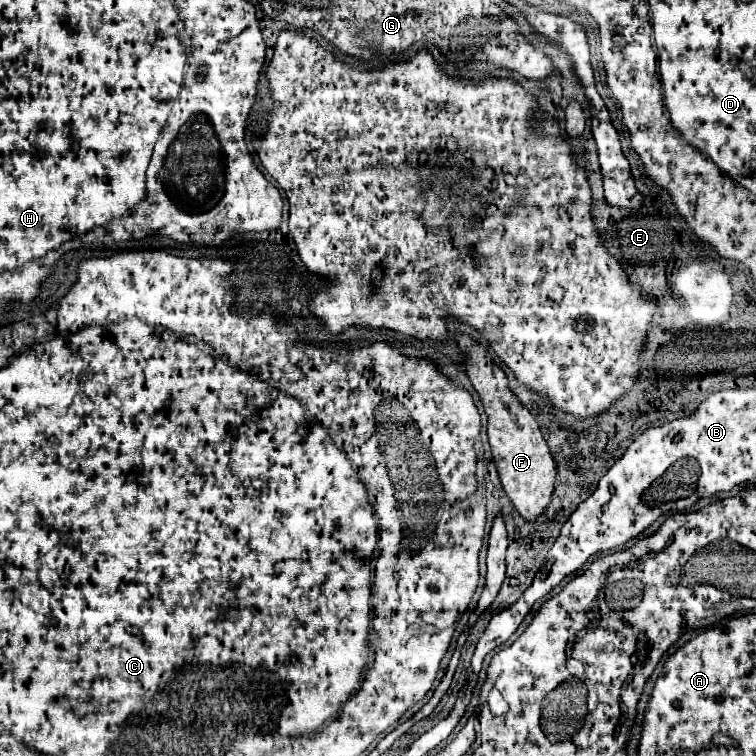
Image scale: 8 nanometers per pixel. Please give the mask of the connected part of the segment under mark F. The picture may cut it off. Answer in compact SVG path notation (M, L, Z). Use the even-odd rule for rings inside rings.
M464 338L458 342L460 350L466 354L466 372L468 378L478 392L484 412L488 416L488 442L492 450L494 464L498 468L500 484L508 494L510 502L518 510L518 514L526 522L534 522L544 514L550 504L556 480L556 464L550 456L548 444L540 434L536 418L516 400L516 396L508 390L508 378L504 370L492 362L490 352L484 346L478 346L472 338Z

